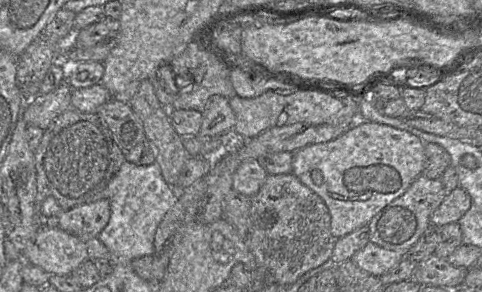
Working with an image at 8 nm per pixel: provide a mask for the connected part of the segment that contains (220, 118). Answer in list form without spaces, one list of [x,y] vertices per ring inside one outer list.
[[[212,96],[202,112],[201,128],[197,136],[215,137],[231,133],[236,124],[236,116],[228,99]]]

